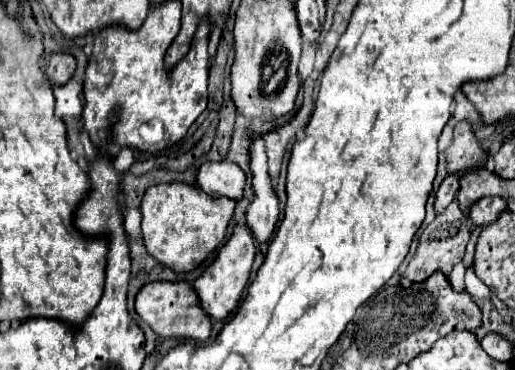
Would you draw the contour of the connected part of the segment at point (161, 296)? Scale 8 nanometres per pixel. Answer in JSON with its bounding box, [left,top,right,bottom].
[136,282,212,344]

